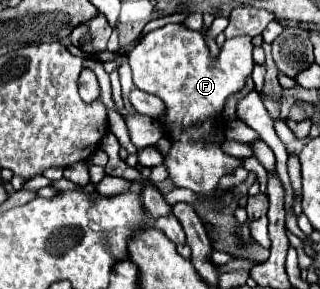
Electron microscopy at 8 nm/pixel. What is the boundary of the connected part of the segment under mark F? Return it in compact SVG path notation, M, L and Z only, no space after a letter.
M170 23L164 25L152 33L148 33L128 55L134 85L146 93L158 95L166 103L166 115L160 117L162 127L166 127L166 133L172 139L172 149L164 155L166 169L174 181L176 187L190 189L199 195L215 195L218 179L226 173L232 173L236 167L240 167L240 159L230 157L222 153L220 145L204 145L202 137L208 135L212 129L220 127L220 111L224 107L224 99L244 87L246 77L252 73L254 61L252 61L252 37L246 35L232 37L224 41L224 47L220 49L220 57L214 61L208 53L208 45L204 41L204 35L200 31L188 29L184 23Z

